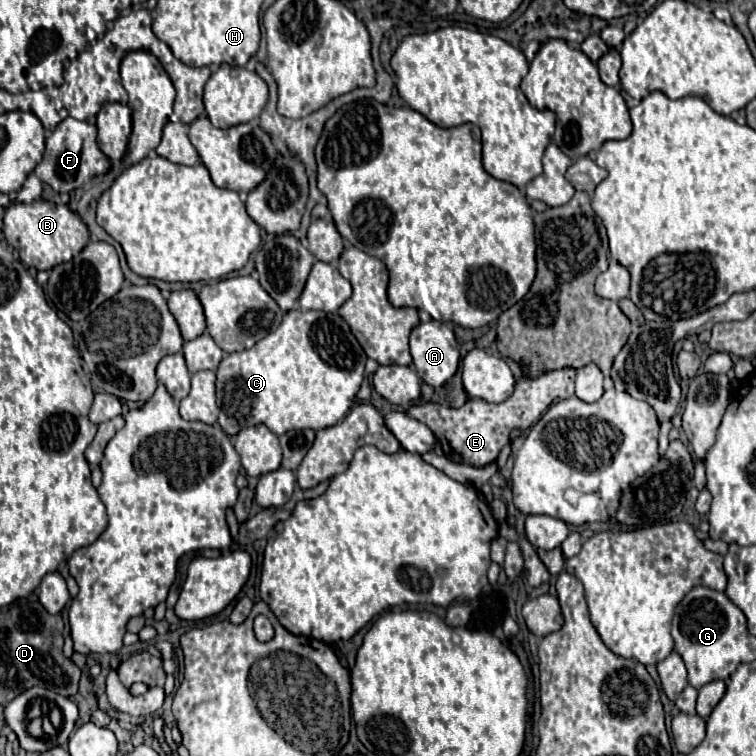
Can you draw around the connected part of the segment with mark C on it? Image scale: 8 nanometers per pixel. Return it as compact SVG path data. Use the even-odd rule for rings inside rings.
M288 311L280 327L260 339L254 347L230 353L216 369L216 399L220 407L218 423L222 431L234 437L242 427L264 423L276 435L292 429L326 429L338 423L348 411L364 379L366 353L350 333L348 323L338 313L324 311Z

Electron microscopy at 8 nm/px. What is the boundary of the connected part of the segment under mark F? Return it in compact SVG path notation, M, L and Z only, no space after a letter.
M68 117L46 139L46 151L44 151L42 161L36 165L34 175L40 177L44 183L48 183L54 191L68 193L68 191L82 187L84 183L88 183L96 177L106 175L108 169L110 169L110 161L98 149L98 143L96 143L96 127L86 121L78 121L78 119Z

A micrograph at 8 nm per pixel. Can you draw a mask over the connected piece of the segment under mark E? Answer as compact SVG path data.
M564 367L560 371L546 371L538 377L530 377L526 371L522 371L522 377L514 385L514 393L502 401L500 405L488 403L482 399L468 399L462 407L442 407L438 403L414 403L406 409L408 417L414 417L418 421L424 421L434 433L440 445L450 445L450 451L460 457L466 465L472 467L484 467L498 459L504 445L510 443L510 433L514 429L520 429L526 433L534 423L540 421L544 411L550 407L554 399L568 399L574 395L574 377L576 369Z

